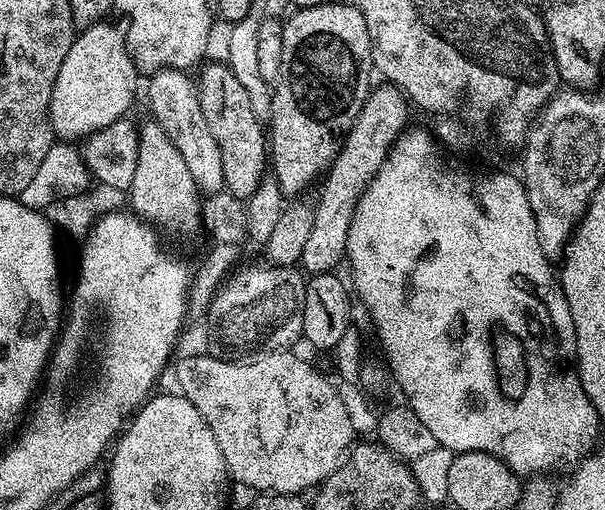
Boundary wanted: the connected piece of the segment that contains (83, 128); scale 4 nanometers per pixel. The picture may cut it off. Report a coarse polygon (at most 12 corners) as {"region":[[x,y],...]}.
{"region":[[100,21],[67,49],[49,102],[58,140],[130,114],[139,68]]}

